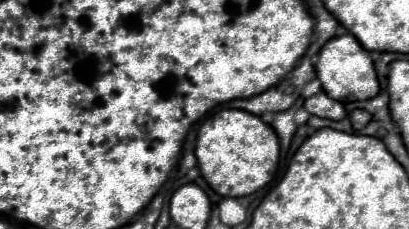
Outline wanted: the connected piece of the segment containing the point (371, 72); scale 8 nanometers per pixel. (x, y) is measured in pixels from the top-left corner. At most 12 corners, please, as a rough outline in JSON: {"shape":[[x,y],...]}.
{"shape":[[351,33],[323,45],[317,79],[331,99],[379,93],[373,61]]}

